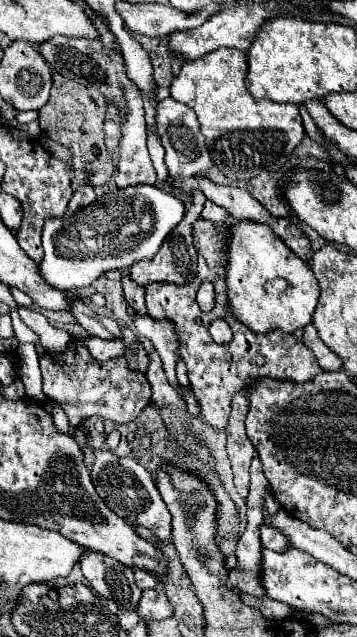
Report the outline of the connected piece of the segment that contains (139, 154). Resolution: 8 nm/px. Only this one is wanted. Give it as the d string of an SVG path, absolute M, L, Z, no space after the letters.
M58 36L58 38L52 38L44 44L38 46L40 54L46 58L46 62L52 66L52 70L64 74L66 78L70 80L76 80L78 84L84 84L84 86L96 86L104 96L106 100L110 100L116 108L118 108L118 114L120 118L124 118L122 122L122 136L120 136L120 160L118 160L118 172L114 176L114 182L118 188L126 188L126 186L134 186L134 184L156 184L156 170L152 166L152 160L148 156L148 148L146 148L146 120L144 120L144 106L142 106L142 94L138 90L138 86L128 78L126 74L126 68L124 68L124 58L122 54L118 52L112 52L108 48L104 48L100 42L96 40L78 40L78 38L64 38L64 36Z

